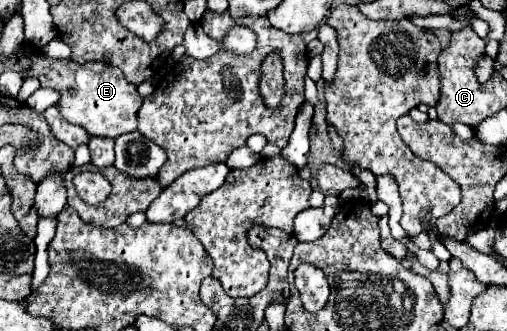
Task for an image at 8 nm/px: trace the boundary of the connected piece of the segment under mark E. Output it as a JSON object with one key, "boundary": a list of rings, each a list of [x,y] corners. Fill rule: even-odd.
{"boundary":[[[32,49],[30,59],[32,59],[32,71],[26,73],[24,77],[36,77],[40,79],[42,87],[58,89],[62,93],[58,109],[70,123],[84,127],[90,135],[112,139],[136,129],[136,115],[144,99],[140,97],[138,87],[128,83],[124,73],[120,73],[120,69],[104,63],[80,65],[76,61],[58,61],[46,57],[42,51],[36,49]]]}

